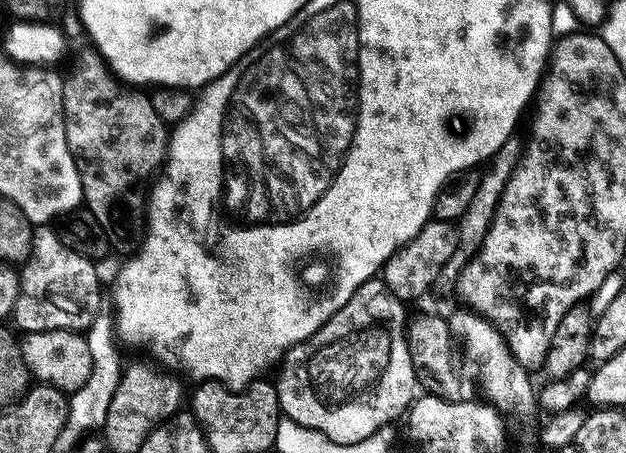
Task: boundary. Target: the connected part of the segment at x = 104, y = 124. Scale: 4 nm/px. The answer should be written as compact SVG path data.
M88 47L76 57L72 70L64 77L62 103L64 104L64 126L66 143L70 147L80 172L84 192L83 204L102 223L111 248L132 251L143 241L148 219L150 182L157 176L156 168L165 164L168 156L169 126L164 125L152 106L152 98L142 91L125 89L104 64L95 48Z

